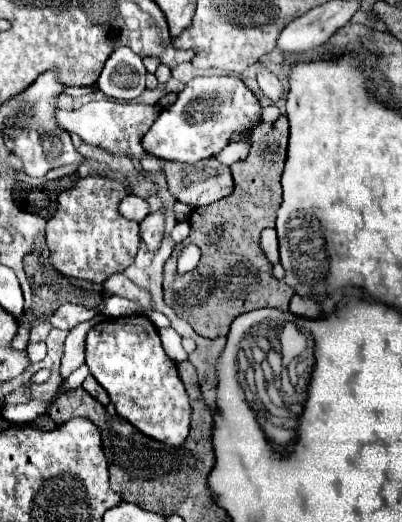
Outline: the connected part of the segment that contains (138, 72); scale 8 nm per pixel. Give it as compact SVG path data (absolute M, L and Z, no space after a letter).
M116 48L106 60L96 86L108 98L134 100L146 89L146 74L138 54L130 48Z

